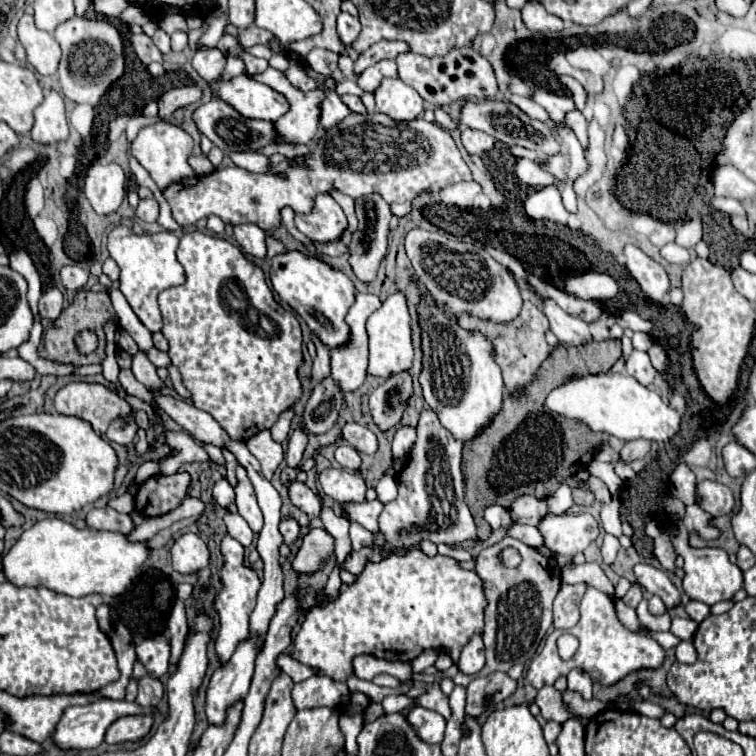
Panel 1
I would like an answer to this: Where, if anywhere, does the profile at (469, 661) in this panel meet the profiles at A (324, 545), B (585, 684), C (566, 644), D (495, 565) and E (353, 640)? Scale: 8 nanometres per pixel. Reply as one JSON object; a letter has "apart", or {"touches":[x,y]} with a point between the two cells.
{"A":"apart","B":"apart","C":"apart","D":{"touches":[484,653]},"E":{"touches":[464,644]}}

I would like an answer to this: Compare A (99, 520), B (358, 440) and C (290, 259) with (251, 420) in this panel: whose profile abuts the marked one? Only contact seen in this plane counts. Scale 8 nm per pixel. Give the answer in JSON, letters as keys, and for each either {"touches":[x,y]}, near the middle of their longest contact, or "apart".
{"A":"apart","B":"apart","C":{"touches":[292,311]}}

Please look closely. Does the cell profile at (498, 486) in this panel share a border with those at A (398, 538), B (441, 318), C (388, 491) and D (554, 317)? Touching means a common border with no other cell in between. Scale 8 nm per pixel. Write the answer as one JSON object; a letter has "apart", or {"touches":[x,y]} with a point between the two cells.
{"A":{"touches":[464,492]},"B":{"touches":[489,425]},"C":"apart","D":{"touches":[575,346]}}

